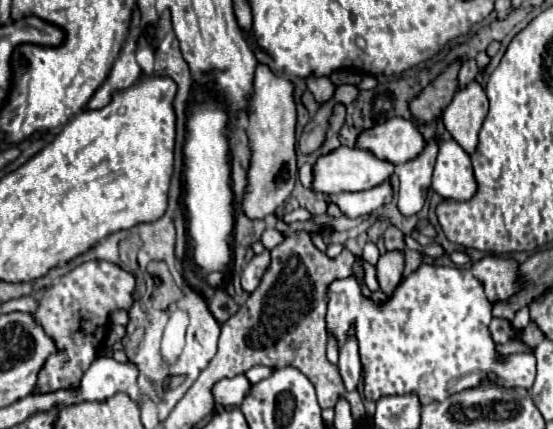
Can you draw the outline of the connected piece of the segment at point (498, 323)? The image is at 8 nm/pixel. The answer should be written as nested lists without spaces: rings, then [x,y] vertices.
[[[492,318],[490,322],[490,336],[496,344],[504,344],[508,340],[514,340],[518,336],[518,330],[512,328],[510,322],[500,320],[500,318]]]

